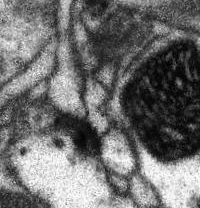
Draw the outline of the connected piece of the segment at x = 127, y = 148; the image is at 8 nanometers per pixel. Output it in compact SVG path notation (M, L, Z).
M112 123L110 130L100 138L99 155L109 171L124 178L139 170L140 155L134 139L120 125Z

